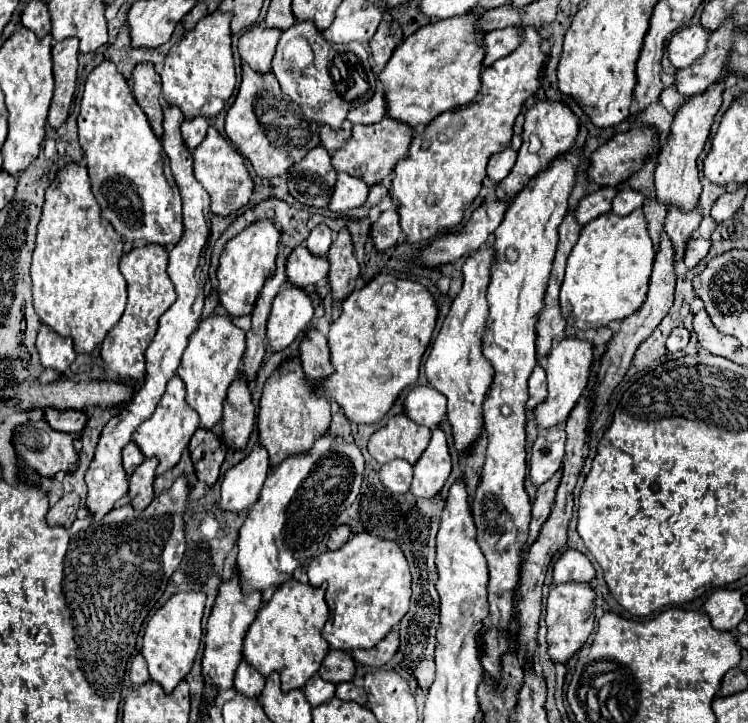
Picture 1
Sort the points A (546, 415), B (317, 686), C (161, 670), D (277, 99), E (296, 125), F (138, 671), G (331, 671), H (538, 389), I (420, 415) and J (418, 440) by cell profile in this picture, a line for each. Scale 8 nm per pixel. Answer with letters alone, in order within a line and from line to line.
A
B
C
D E
F
G
H
I
J

